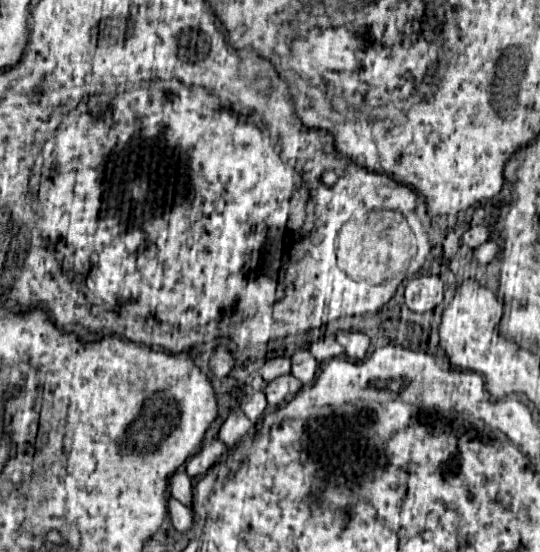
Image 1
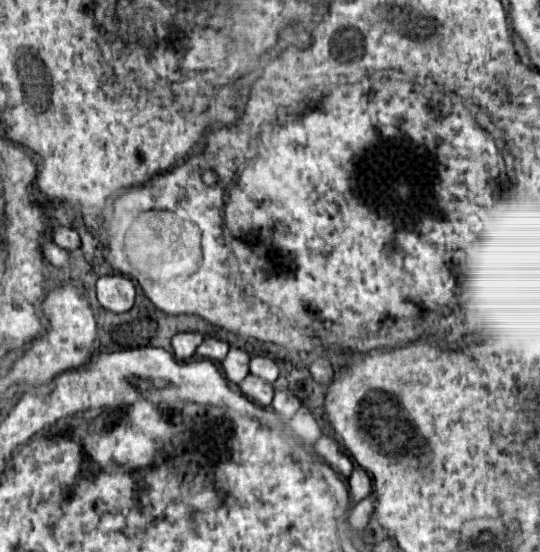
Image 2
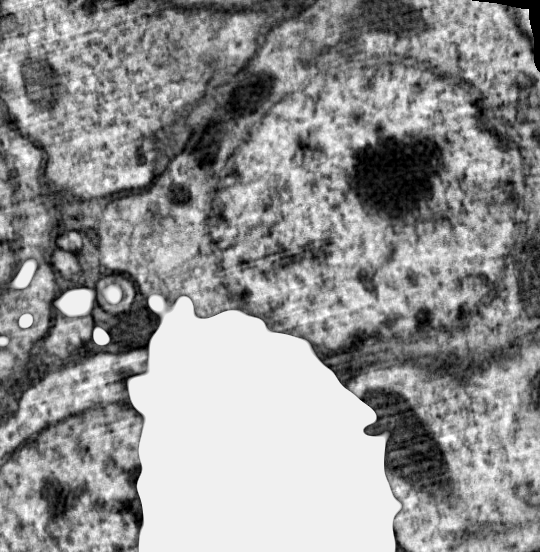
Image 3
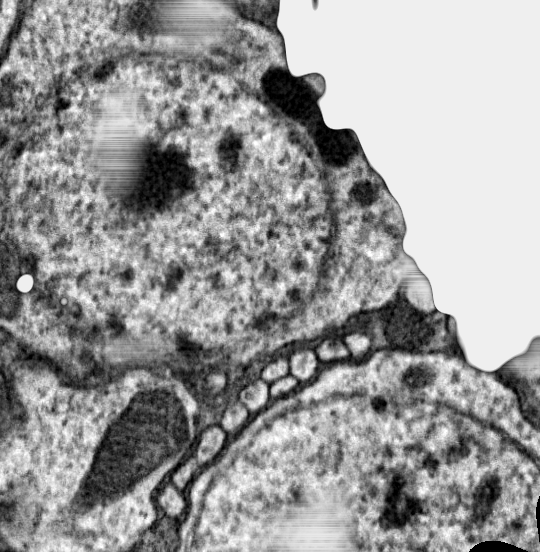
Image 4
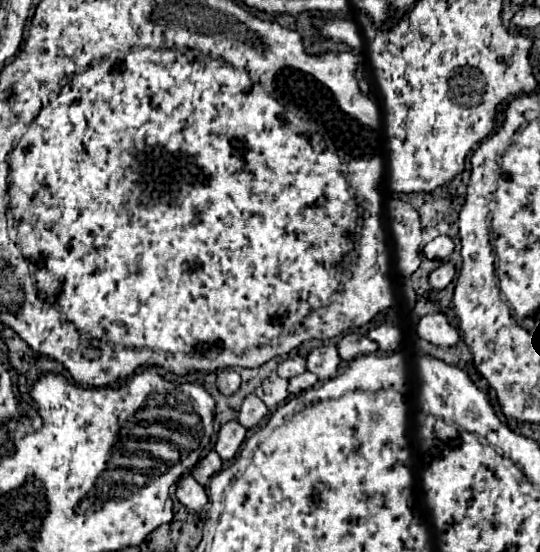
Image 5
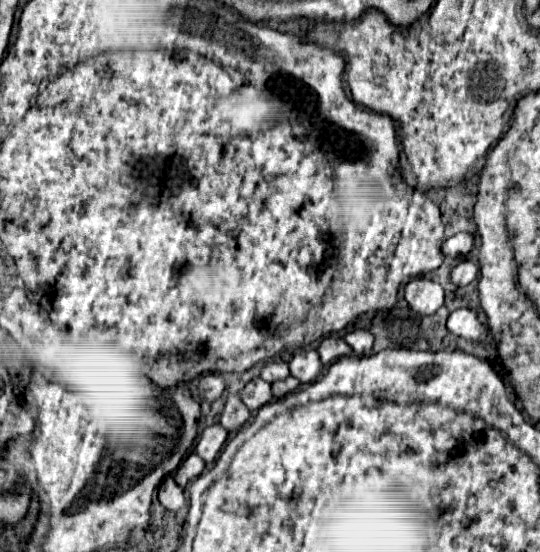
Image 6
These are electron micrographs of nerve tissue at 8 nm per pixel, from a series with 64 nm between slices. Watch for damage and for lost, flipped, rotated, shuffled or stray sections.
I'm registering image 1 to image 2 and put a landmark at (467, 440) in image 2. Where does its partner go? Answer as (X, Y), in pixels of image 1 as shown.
(72, 440)

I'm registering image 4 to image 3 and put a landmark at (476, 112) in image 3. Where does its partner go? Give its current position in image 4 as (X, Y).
(63, 112)

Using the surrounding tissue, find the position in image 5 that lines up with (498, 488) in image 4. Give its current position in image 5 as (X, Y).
(477, 492)

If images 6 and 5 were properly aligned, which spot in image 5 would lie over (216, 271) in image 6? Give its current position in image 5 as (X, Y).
(227, 269)

